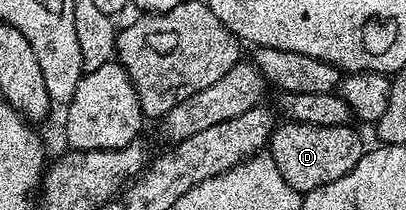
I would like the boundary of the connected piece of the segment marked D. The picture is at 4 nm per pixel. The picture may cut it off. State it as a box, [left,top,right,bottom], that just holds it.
[269,121,365,193]

